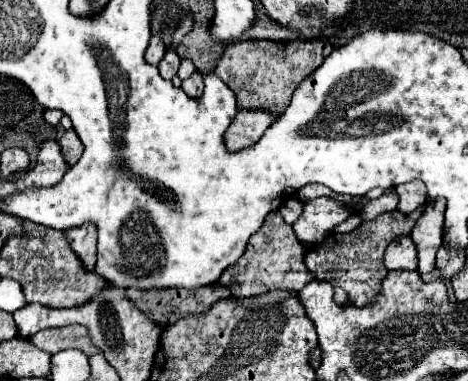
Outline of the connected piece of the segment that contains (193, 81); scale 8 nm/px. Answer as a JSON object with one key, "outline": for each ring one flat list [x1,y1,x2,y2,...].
{"outline":[[195,72,191,78,183,80,183,92,189,96,189,98,199,98,199,94,203,94,203,78,201,78,201,72]]}

